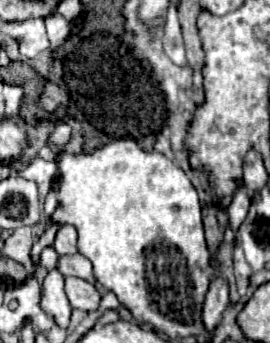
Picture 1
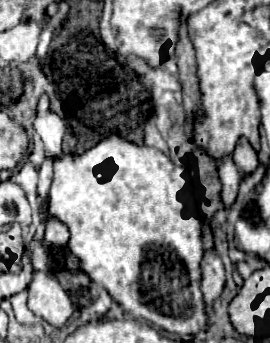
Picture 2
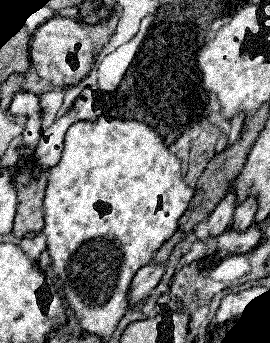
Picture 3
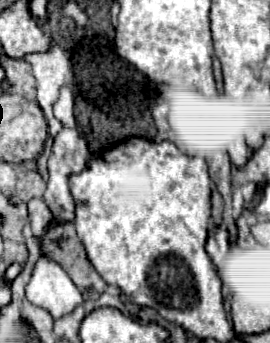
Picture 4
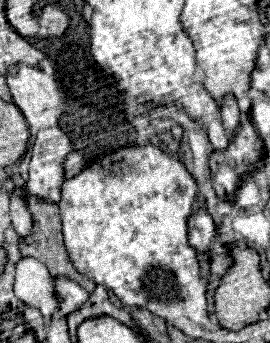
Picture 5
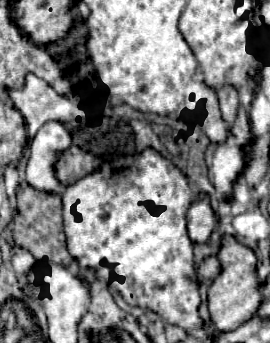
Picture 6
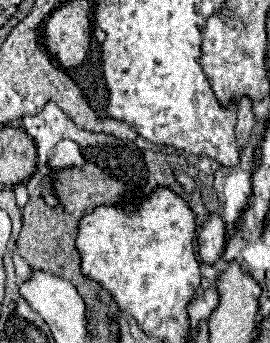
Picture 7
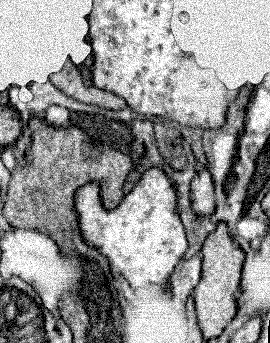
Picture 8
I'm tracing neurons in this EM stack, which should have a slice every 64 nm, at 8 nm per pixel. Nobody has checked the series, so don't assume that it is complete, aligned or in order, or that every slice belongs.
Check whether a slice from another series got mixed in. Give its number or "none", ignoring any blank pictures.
none

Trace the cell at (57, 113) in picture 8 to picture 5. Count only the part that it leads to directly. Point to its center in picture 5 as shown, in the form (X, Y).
(52, 145)

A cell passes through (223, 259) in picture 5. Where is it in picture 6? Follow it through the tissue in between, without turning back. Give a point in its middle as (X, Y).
(209, 269)

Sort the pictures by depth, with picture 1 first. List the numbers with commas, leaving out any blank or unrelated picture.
1, 2, 3, 4, 5, 6, 7, 8

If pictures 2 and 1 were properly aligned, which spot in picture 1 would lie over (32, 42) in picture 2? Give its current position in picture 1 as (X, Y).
(47, 44)

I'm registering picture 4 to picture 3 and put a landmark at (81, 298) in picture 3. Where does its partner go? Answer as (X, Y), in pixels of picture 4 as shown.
(179, 311)

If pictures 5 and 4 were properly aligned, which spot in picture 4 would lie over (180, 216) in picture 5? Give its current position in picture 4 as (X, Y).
(195, 218)

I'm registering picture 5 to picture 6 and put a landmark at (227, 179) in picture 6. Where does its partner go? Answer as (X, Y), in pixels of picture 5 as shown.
(227, 179)

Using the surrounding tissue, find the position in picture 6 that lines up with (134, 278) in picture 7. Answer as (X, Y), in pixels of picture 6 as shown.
(126, 252)

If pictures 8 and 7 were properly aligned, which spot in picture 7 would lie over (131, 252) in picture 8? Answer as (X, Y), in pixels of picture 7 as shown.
(141, 285)

